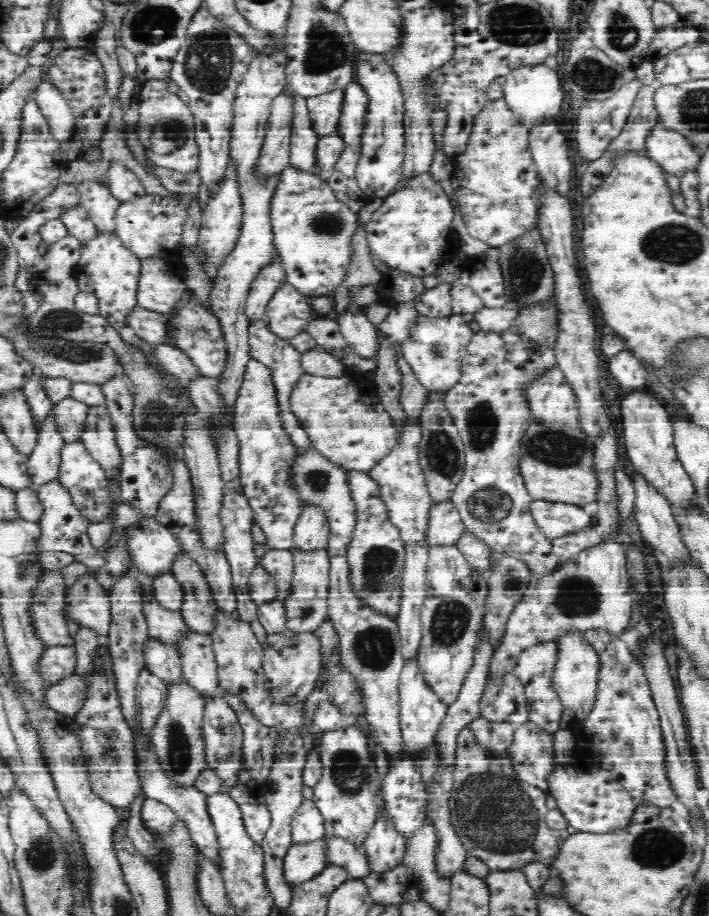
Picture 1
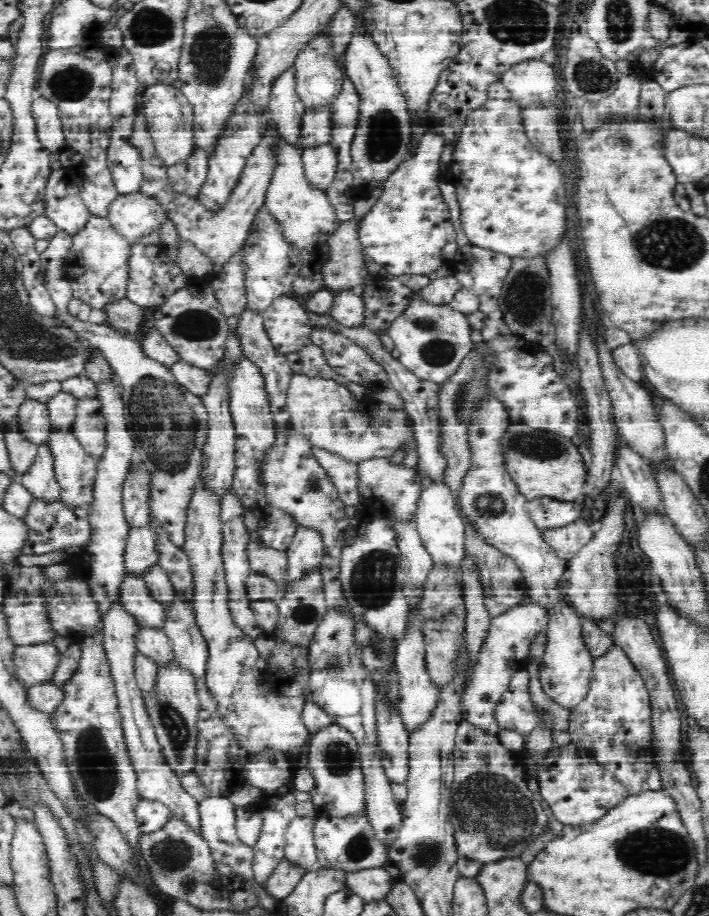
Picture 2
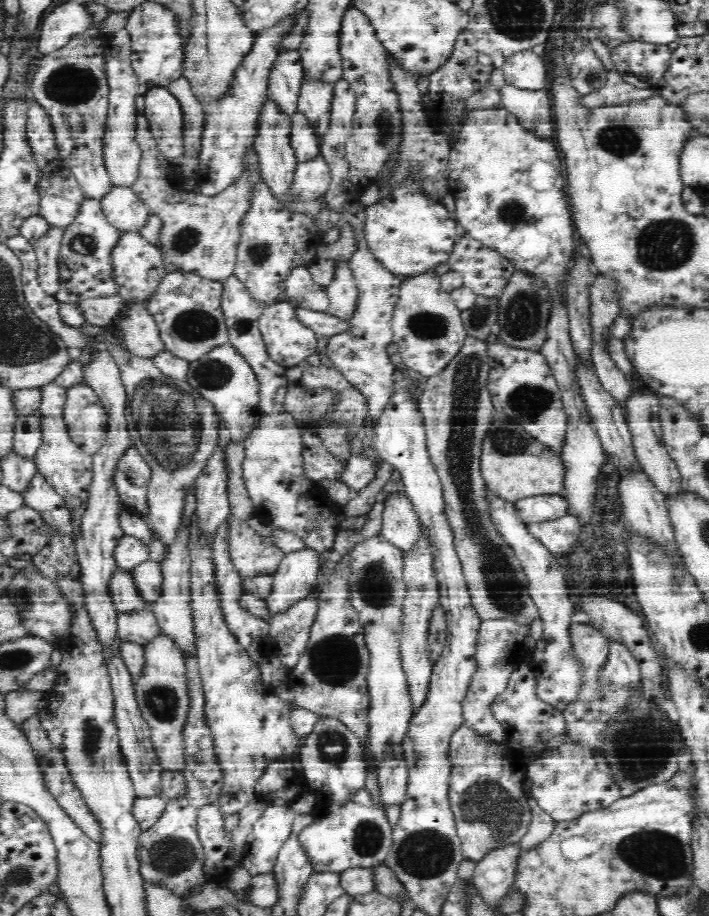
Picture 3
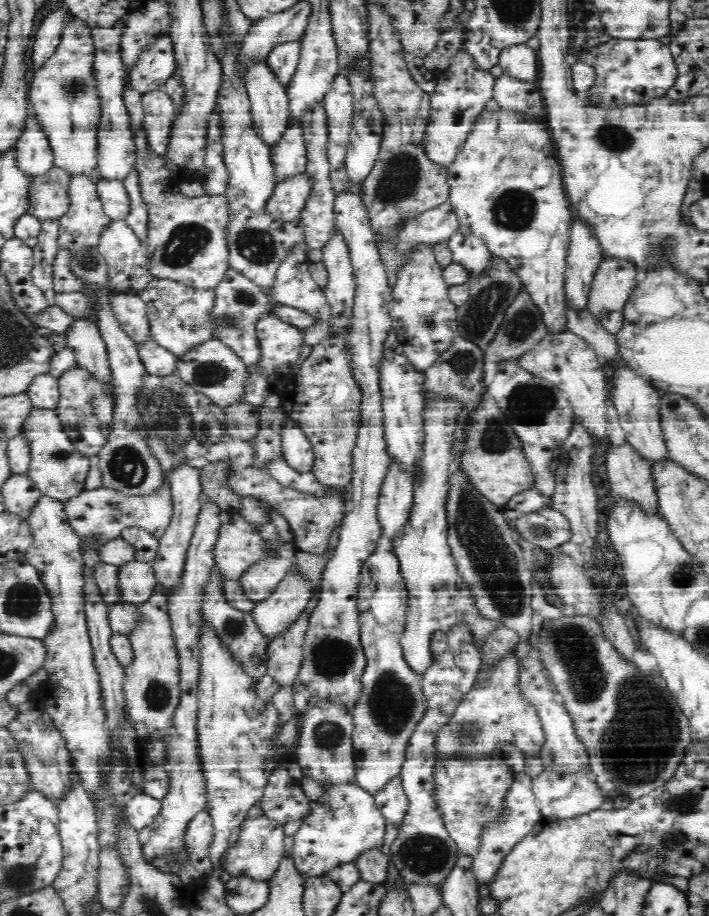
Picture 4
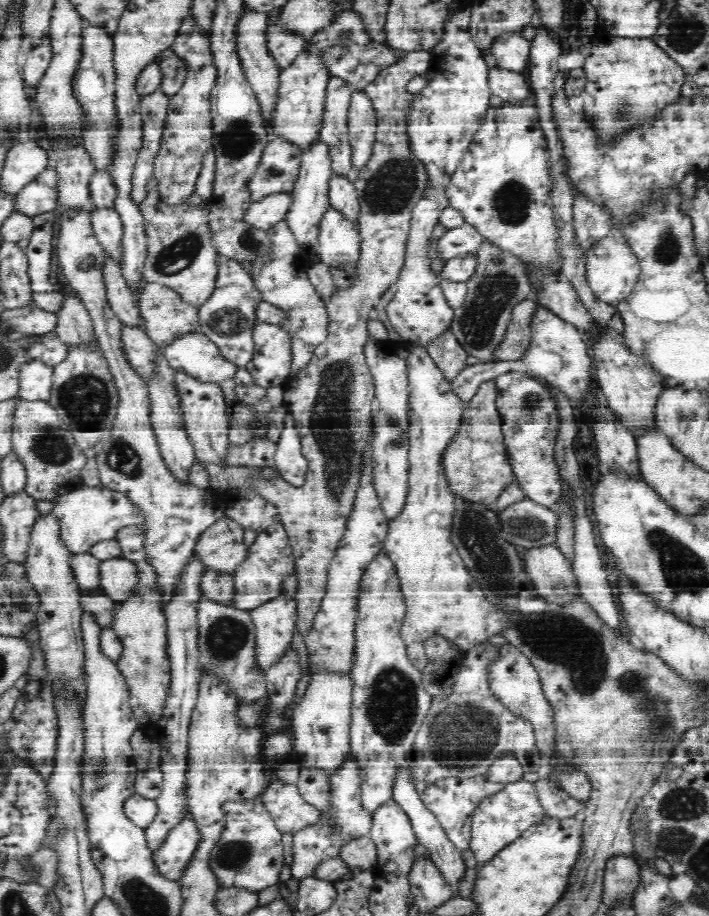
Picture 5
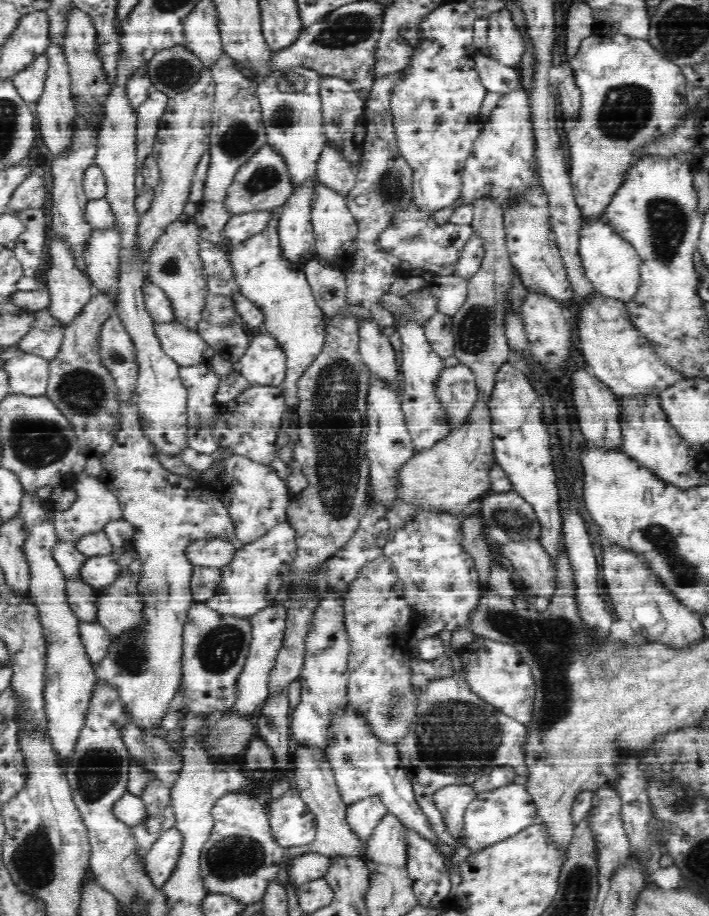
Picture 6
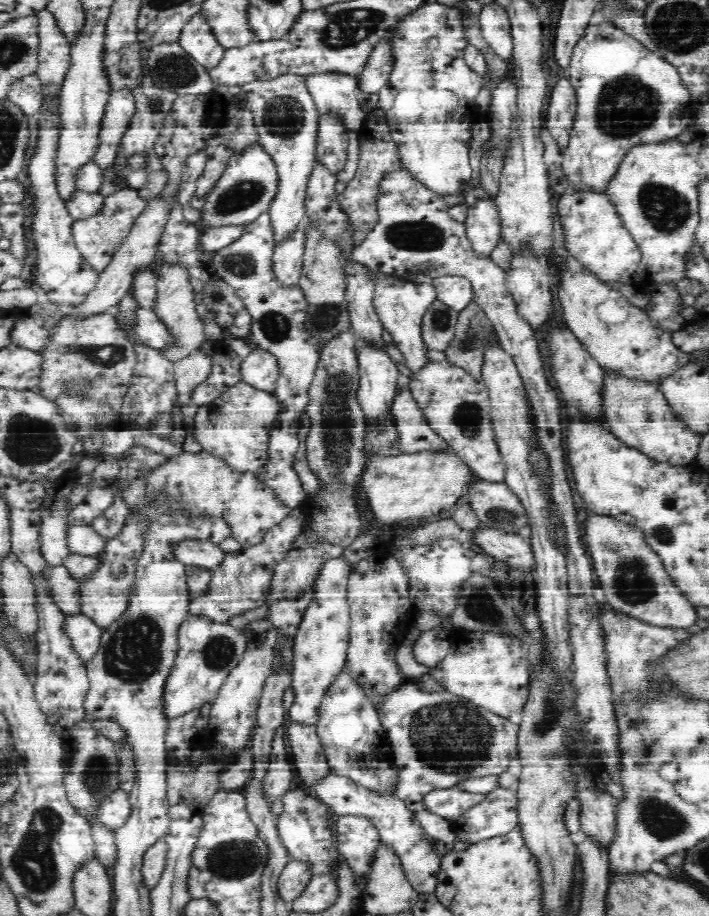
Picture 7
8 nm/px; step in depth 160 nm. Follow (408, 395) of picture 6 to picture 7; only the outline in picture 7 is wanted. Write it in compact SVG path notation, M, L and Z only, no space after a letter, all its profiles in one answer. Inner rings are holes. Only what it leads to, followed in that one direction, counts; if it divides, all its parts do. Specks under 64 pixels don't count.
M381 273L376 280L373 294L373 305L382 321L382 326L390 332L394 345L404 355L404 364L416 376L430 364L426 356L428 346L422 337L422 320L428 308L437 301L437 292L430 281L404 281L401 278Z

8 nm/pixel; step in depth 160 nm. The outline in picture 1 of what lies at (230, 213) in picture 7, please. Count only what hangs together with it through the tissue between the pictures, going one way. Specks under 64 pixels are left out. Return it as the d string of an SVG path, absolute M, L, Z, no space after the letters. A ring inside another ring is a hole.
M340 88L340 90L306 99L310 118L319 137L332 134L337 130L344 96L345 88Z

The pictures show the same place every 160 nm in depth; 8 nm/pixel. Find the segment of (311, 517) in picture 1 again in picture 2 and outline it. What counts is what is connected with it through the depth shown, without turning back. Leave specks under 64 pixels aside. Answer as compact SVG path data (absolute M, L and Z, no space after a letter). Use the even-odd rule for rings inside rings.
M300 525L295 530L294 539L288 550L289 580L286 582L296 582L310 570L314 570L316 565L325 561L325 543L322 533L314 527Z

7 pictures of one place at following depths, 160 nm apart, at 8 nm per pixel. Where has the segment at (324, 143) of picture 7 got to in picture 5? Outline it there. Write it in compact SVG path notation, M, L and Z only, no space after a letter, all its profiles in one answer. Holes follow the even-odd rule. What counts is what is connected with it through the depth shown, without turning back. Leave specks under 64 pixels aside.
M335 176L330 180L329 200L332 209L340 213L348 222L351 222L358 229L358 218L361 216L359 199L352 182L346 176Z

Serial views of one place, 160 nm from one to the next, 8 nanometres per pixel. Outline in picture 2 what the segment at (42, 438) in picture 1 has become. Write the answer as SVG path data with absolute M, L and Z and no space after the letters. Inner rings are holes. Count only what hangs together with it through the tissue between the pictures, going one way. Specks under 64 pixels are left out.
M48 440L38 445L36 458L33 458L28 470L20 476L20 482L32 491L34 498L52 501L60 499L60 485L54 470L54 455Z

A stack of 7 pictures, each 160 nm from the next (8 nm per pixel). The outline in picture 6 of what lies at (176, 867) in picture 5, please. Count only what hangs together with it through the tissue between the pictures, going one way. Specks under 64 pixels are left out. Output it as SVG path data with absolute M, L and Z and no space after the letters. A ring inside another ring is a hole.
M176 827L166 830L144 856L146 873L154 885L162 887L176 870L182 854L183 833Z

